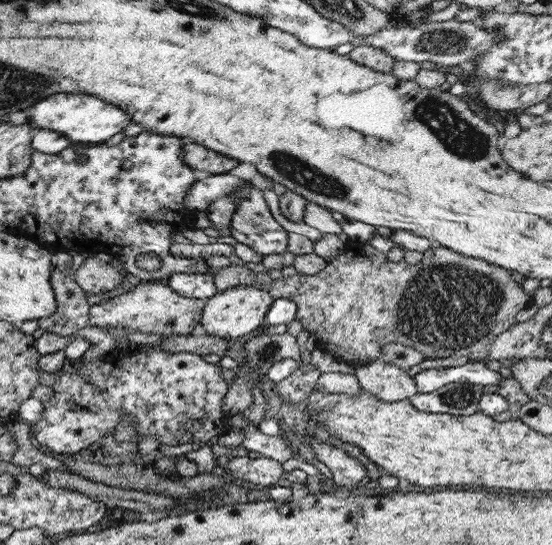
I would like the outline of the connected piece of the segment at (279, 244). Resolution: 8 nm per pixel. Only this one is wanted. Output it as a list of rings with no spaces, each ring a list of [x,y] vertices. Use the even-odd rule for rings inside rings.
[[[248,183],[246,188],[236,190],[231,196],[236,197],[236,205],[240,206],[236,206],[236,210],[234,210],[232,218],[230,218],[230,233],[227,239],[231,242],[240,242],[244,246],[249,246],[254,252],[262,256],[287,252],[287,232],[272,218],[262,197],[262,192]]]

